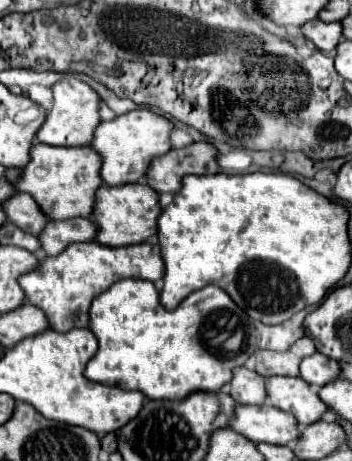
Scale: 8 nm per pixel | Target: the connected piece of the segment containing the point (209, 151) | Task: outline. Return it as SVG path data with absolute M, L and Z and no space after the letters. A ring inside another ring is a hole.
M192 143L182 149L172 149L166 155L152 161L146 175L148 185L156 193L178 193L182 189L182 179L190 173L194 175L214 175L220 171L216 161L218 149L208 143Z

